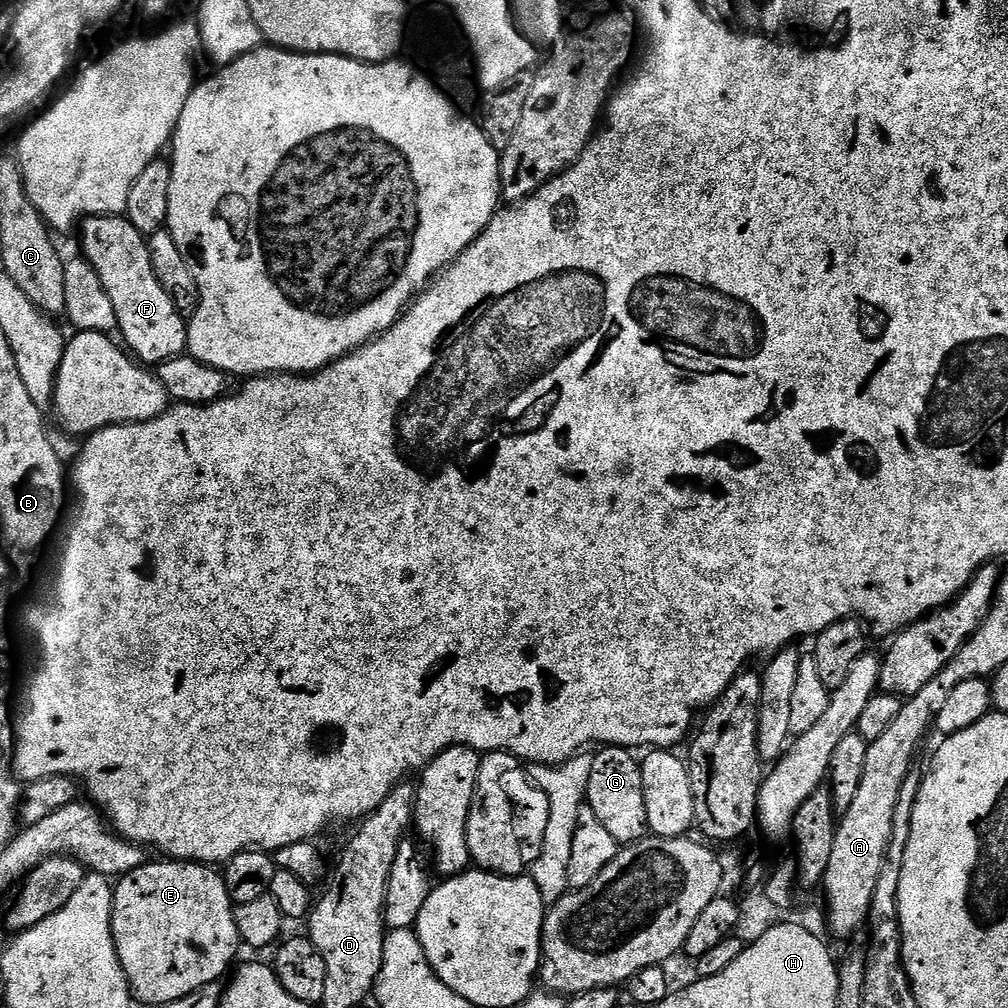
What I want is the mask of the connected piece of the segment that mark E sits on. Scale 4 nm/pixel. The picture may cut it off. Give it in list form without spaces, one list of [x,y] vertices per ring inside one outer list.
[[[160,858],[160,861],[157,864],[152,864],[152,862],[146,862],[141,866],[141,868],[135,868],[132,872],[126,872],[123,876],[119,877],[115,881],[114,891],[112,893],[112,937],[114,938],[114,946],[116,947],[116,953],[118,954],[118,962],[122,966],[122,970],[126,974],[126,978],[128,979],[128,989],[132,991],[133,997],[137,1001],[140,1000],[144,1004],[160,1004],[160,1006],[167,1006],[170,1002],[174,1002],[175,1000],[181,1000],[184,996],[191,996],[193,994],[199,993],[201,990],[199,988],[204,988],[207,984],[212,984],[216,979],[219,978],[220,975],[223,974],[224,971],[227,970],[228,967],[231,969],[233,967],[232,959],[236,956],[236,951],[239,948],[242,948],[242,941],[240,935],[238,934],[238,926],[236,925],[236,913],[234,911],[234,901],[230,893],[228,893],[228,887],[226,886],[226,882],[224,881],[223,875],[215,867],[206,865],[206,864],[197,864],[195,862],[189,862],[187,860],[173,860],[171,858]]]

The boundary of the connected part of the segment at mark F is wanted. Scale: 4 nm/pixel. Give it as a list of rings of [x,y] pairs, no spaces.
[[[95,214],[79,225],[79,232],[80,244],[84,247],[82,256],[102,280],[115,327],[116,324],[120,327],[127,351],[148,366],[181,355],[188,347],[186,318],[176,309],[170,294],[162,290],[162,282],[158,282],[154,274],[154,266],[150,266],[150,250],[145,233],[135,228],[123,215]]]

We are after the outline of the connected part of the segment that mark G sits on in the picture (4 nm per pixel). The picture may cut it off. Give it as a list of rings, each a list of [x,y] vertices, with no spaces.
[[[604,746],[600,753],[592,756],[592,769],[586,797],[587,807],[594,810],[594,818],[606,826],[609,834],[621,845],[639,840],[648,832],[648,818],[646,812],[646,794],[642,786],[641,761],[635,760],[633,753],[627,748],[619,746]]]

